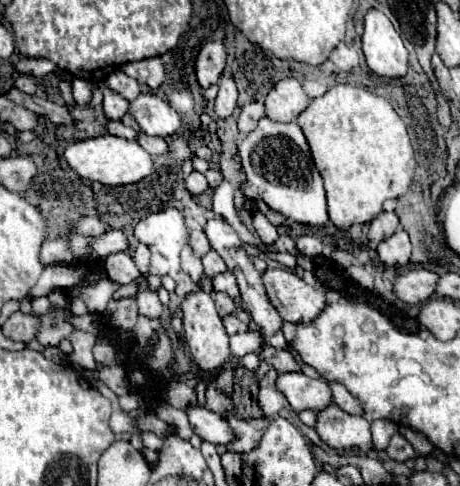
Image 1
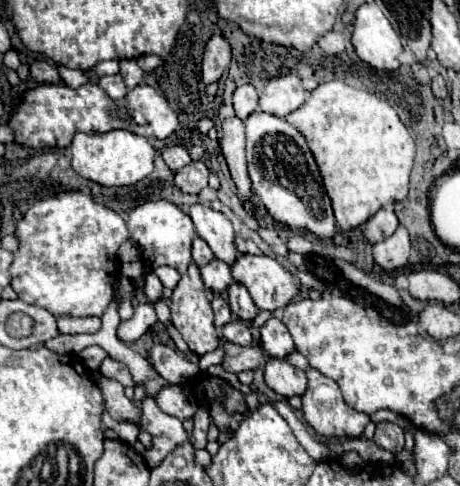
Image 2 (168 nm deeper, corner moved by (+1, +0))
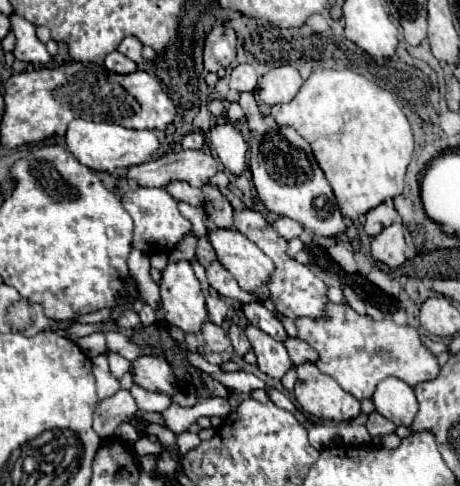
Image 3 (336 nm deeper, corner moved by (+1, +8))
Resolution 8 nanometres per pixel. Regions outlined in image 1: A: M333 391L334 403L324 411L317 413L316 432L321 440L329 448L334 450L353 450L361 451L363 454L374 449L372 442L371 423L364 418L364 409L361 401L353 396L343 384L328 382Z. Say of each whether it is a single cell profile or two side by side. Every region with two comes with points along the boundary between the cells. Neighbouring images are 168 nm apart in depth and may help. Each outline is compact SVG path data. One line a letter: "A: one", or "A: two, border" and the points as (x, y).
A: two, border (334, 403), (351, 414), (363, 415)

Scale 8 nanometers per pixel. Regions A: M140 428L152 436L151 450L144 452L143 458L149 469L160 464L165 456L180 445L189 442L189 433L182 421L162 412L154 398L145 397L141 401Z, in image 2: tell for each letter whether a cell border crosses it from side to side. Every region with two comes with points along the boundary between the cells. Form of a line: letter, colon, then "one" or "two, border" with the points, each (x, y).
A: one

